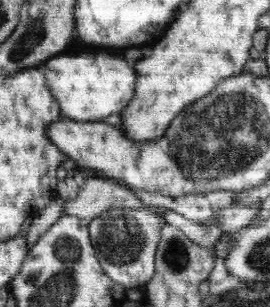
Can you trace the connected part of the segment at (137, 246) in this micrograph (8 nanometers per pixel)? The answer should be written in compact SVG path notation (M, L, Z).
M111 208L89 222L90 241L103 271L126 289L144 288L155 271L155 253L166 220L149 210Z

